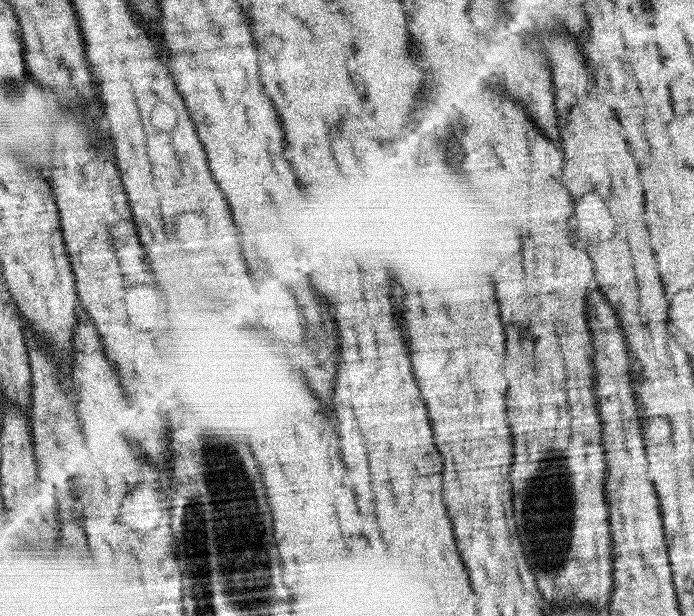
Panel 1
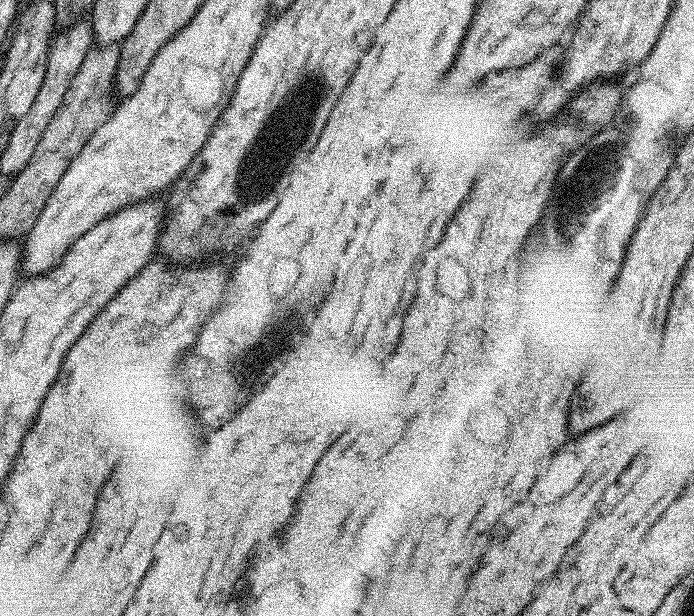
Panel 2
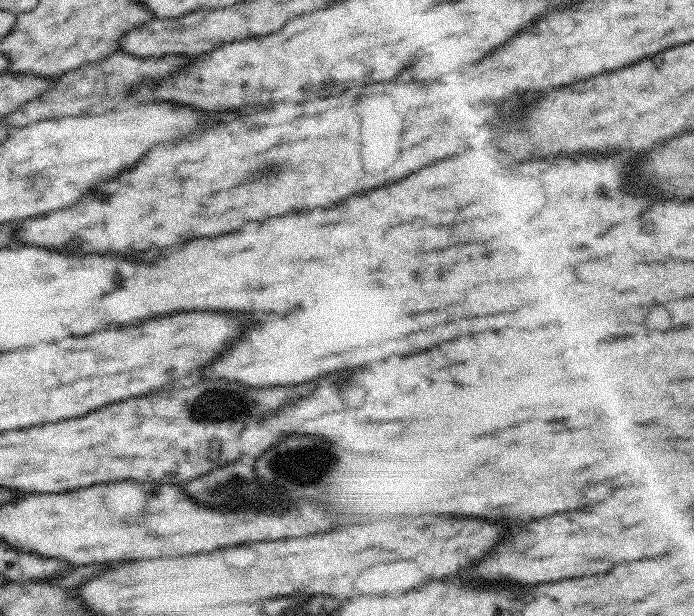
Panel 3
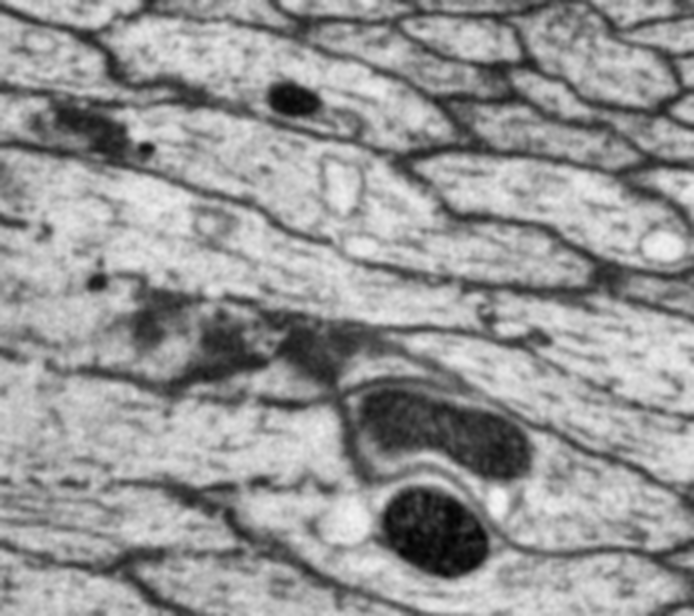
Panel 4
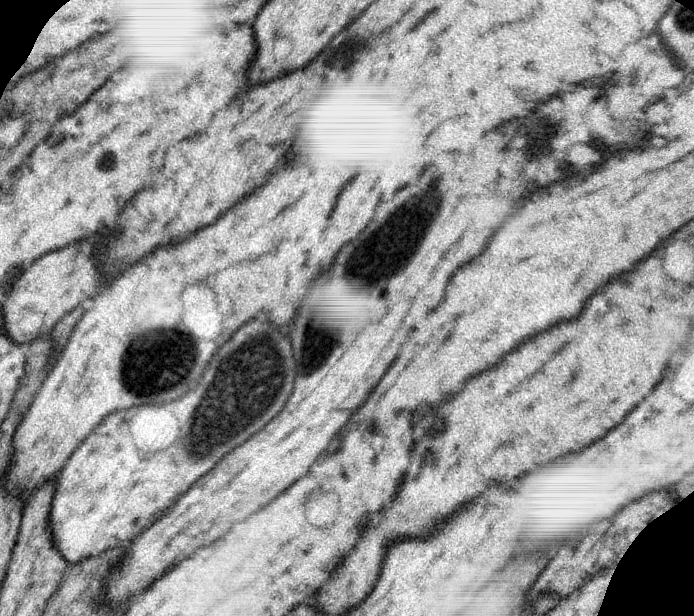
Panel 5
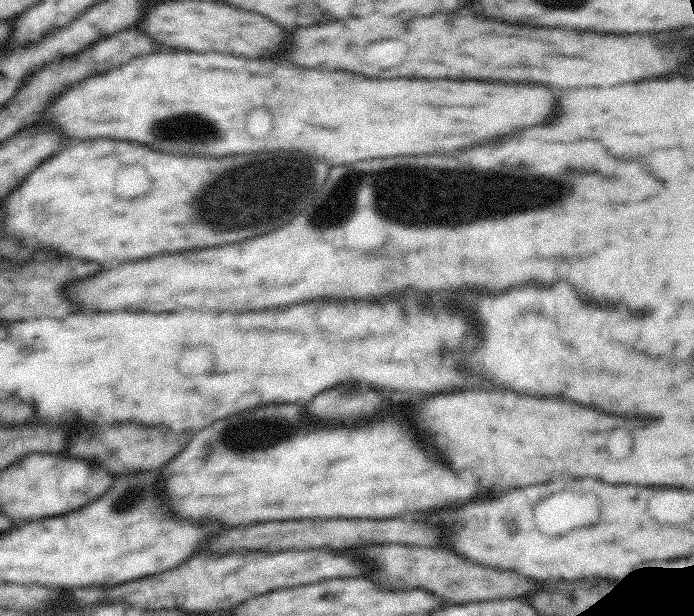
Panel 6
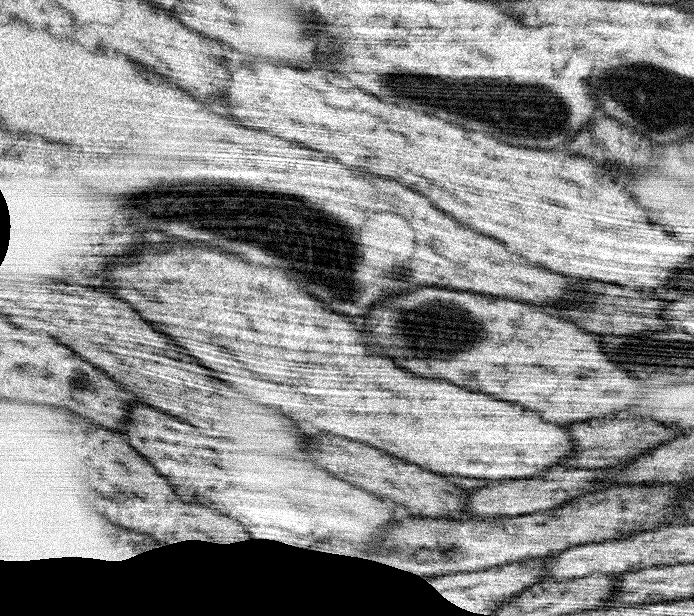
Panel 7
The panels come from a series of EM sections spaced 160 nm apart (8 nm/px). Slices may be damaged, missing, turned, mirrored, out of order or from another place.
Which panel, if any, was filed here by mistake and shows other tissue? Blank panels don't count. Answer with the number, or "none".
none

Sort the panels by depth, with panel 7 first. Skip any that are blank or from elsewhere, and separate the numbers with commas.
7, 6, 5, 4, 3, 2, 1

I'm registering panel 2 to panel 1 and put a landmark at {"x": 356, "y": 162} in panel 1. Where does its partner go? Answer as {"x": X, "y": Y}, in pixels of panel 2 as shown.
{"x": 289, "y": 452}

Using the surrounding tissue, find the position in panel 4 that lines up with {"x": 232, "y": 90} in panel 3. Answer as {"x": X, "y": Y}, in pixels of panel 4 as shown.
{"x": 482, "y": 157}

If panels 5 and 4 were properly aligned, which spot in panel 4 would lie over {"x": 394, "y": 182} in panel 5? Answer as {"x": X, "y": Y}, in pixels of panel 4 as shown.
{"x": 134, "y": 409}

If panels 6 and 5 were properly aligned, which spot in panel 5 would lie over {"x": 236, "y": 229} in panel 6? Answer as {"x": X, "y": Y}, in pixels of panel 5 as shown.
{"x": 257, "y": 417}

